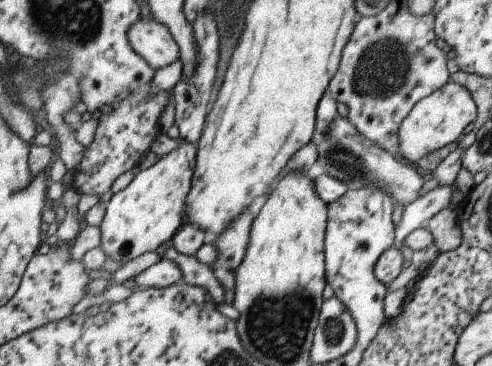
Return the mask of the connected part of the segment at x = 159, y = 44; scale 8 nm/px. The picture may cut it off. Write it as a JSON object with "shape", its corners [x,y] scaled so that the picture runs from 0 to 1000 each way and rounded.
{"shape":[[[283,49],[264,79],[262,107],[274,139],[315,189],[350,175],[364,158],[354,98],[313,49],[303,60]]]}

